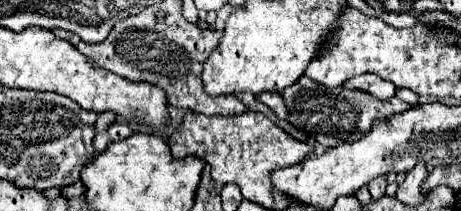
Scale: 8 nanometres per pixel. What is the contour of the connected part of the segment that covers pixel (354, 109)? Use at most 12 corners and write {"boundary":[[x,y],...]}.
{"boundary":[[307,76],[281,90],[289,122],[327,148],[411,108]]}

